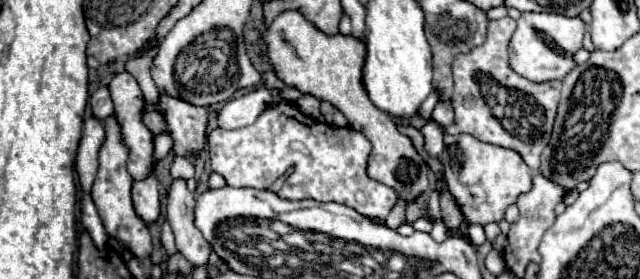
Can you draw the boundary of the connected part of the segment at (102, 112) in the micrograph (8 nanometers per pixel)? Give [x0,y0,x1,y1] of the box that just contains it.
[89,86,113,122]

